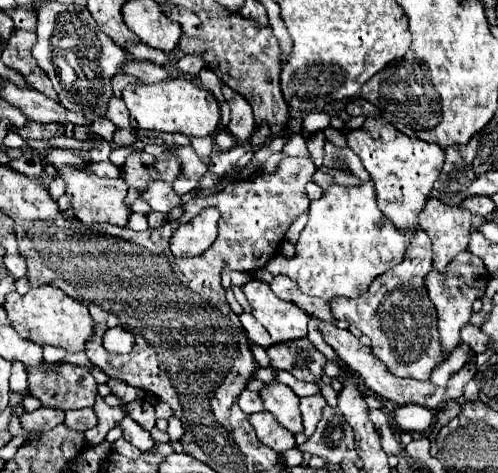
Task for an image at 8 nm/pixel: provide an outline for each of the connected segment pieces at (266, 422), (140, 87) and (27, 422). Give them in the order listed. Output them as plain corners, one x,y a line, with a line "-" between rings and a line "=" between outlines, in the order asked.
260,412
260,414
252,414
250,422
258,434
258,440
266,446
270,446
272,450
276,450
278,454
290,450
296,446
294,434
288,432
270,412
=
170,78
158,84
134,84
134,90
124,90
124,102
130,110
132,126
154,132
180,132
184,136
212,136
220,126
218,100
188,78
=
38,408
34,412
24,412
20,416
22,420
22,428
24,430
40,430
40,432
46,432
46,430
52,430
54,426
62,424
64,422
64,410
60,408

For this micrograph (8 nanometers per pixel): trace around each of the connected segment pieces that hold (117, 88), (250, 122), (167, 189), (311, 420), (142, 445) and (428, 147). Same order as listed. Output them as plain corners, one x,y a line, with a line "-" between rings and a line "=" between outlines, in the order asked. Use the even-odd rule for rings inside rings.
118,74
114,80
112,80
112,86
114,86
114,96
116,98
122,98
122,90
128,86
128,84
134,84
138,80
134,80
130,74
=
222,86
222,94
226,98
226,102
230,104
230,124
228,124
228,132
240,140
246,142
250,140
250,136
256,132
256,120
252,114
250,104
232,88
=
152,182
152,186
148,186
146,192
142,192
142,198
152,206
152,210
162,214
168,214
176,206
182,206
180,196
166,182
=
322,394
300,398
300,410
302,410
302,418
304,418
304,434
306,436
312,436
314,434
316,424
322,418
324,406
326,406
326,400
322,398
=
126,416
122,422
120,422
120,428
124,432
124,438
134,444
138,450
142,452
150,452
158,442
152,438
152,434
148,430
144,430
140,424
132,422
130,416
=
366,118
360,128
350,130
348,148
360,156
362,166
370,174
376,188
377,205
383,214
402,231
419,230
416,218
426,204
432,184
440,176
444,150
436,144
420,142
418,138
398,132
384,118

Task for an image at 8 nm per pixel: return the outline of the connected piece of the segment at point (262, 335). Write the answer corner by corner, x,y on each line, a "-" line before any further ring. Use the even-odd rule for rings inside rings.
240,314
240,322
244,326
244,330
248,332
248,340
256,346
262,346
262,348
270,348
274,342
272,338
268,338
268,332
264,330
264,326
260,322
256,322
256,318
252,314

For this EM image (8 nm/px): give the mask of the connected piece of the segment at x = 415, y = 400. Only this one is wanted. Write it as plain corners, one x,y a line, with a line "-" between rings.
320,322
320,332
324,334
326,344
330,344
330,346
336,350
336,354
342,358
342,362
344,362
352,372
356,372
360,378
364,378
364,382
366,382
366,386
368,386
370,390
374,390
382,400
390,400
390,402
394,402
394,404
398,404
398,406
404,406
404,404
420,404
420,406
426,406
426,408
430,408
430,410
436,410
442,402
448,402
450,398
458,398
458,396
462,394
464,380
468,378
468,376
466,376
466,370
460,370
460,372
456,372
456,374
450,376
448,388
438,388
438,386
434,386
434,384
428,382
428,380
426,380
426,382
416,382
416,380
408,380
408,378
396,378
396,376
390,374
390,372
386,370
386,366
372,354
372,350
370,350
368,346
362,346
360,340
358,340
354,334
350,334
348,330
336,328
332,322

